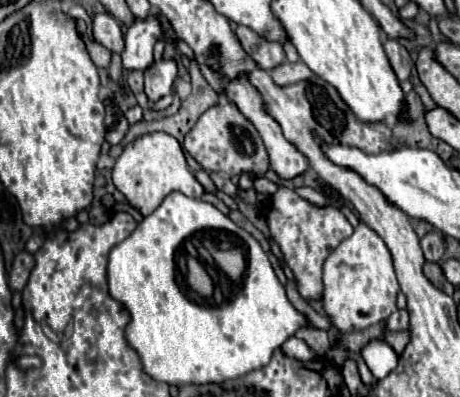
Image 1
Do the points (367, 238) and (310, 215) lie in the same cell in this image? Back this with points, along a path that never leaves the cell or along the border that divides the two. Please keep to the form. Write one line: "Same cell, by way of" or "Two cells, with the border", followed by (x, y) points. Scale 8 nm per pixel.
Two cells, with the border (320, 300), (323, 292), (322, 274), (325, 259), (332, 253), (334, 248), (340, 245), (340, 242), (343, 242), (353, 234), (354, 228)

